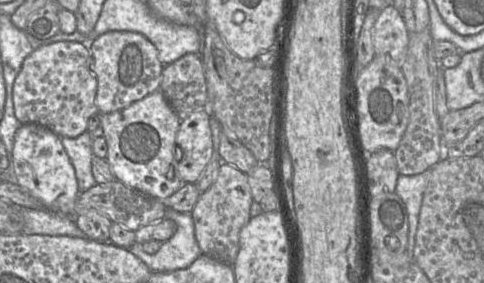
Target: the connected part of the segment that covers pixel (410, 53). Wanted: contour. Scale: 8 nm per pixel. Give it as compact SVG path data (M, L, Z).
M430 30L409 33L409 43L401 70L406 79L409 93L409 122L398 148L394 151L396 167L400 175L416 175L433 168L445 157L442 143L440 119L435 113L433 103L433 81L442 67L433 52L434 39Z

